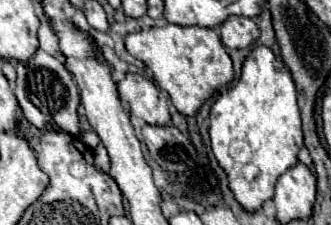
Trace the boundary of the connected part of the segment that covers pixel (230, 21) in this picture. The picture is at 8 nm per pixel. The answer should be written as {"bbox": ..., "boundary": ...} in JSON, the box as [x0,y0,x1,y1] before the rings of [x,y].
{"bbox":[220,16,260,48],"boundary":[[[230,16],[220,24],[220,40],[228,48],[246,48],[260,34],[256,22],[246,16]]]}

